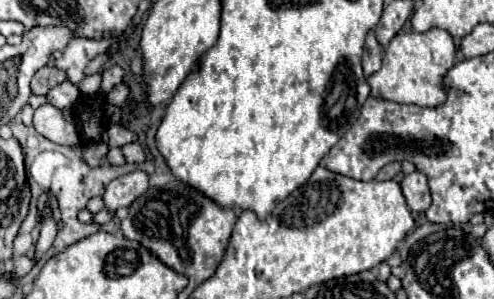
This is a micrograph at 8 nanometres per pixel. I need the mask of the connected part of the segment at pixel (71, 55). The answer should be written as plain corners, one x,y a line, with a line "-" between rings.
71,38
63,56
51,61
48,66
55,66
67,74
71,84
79,84
85,78
85,66
89,60
99,56
109,48
113,40
89,40
89,38

